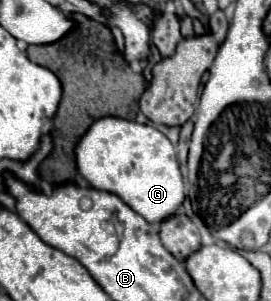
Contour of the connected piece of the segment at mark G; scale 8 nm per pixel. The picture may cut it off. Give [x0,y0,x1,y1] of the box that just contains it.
[75,117,185,223]

